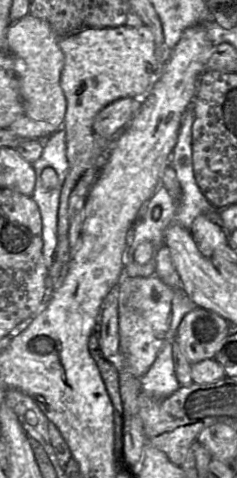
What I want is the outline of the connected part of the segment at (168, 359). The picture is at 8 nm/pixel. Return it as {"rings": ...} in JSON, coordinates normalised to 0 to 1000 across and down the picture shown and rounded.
{"rings":[[[722,718],[688,722],[633,772],[591,795],[603,820],[650,835],[700,833],[764,810],[734,774]]]}

